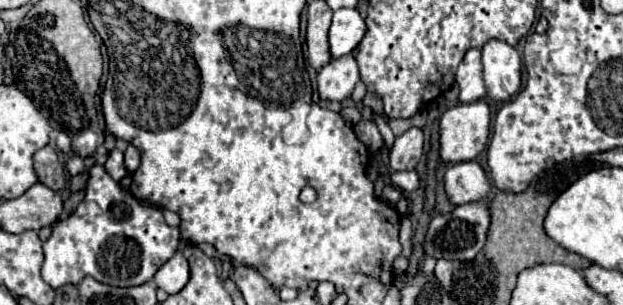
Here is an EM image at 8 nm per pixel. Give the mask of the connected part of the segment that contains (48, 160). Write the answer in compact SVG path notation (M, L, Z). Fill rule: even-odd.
M42 147L34 153L34 171L38 181L46 187L52 187L54 191L60 191L66 185L64 167L52 147Z

